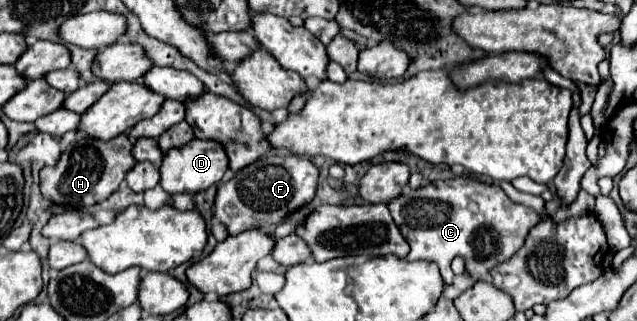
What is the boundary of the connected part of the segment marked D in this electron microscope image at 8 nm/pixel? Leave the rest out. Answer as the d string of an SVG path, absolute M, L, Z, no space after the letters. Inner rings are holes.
M194 139L192 143L186 143L184 147L176 147L176 149L172 147L172 151L164 153L164 159L160 165L160 187L170 195L198 193L218 183L222 175L226 173L226 169L228 169L228 159L220 143Z

